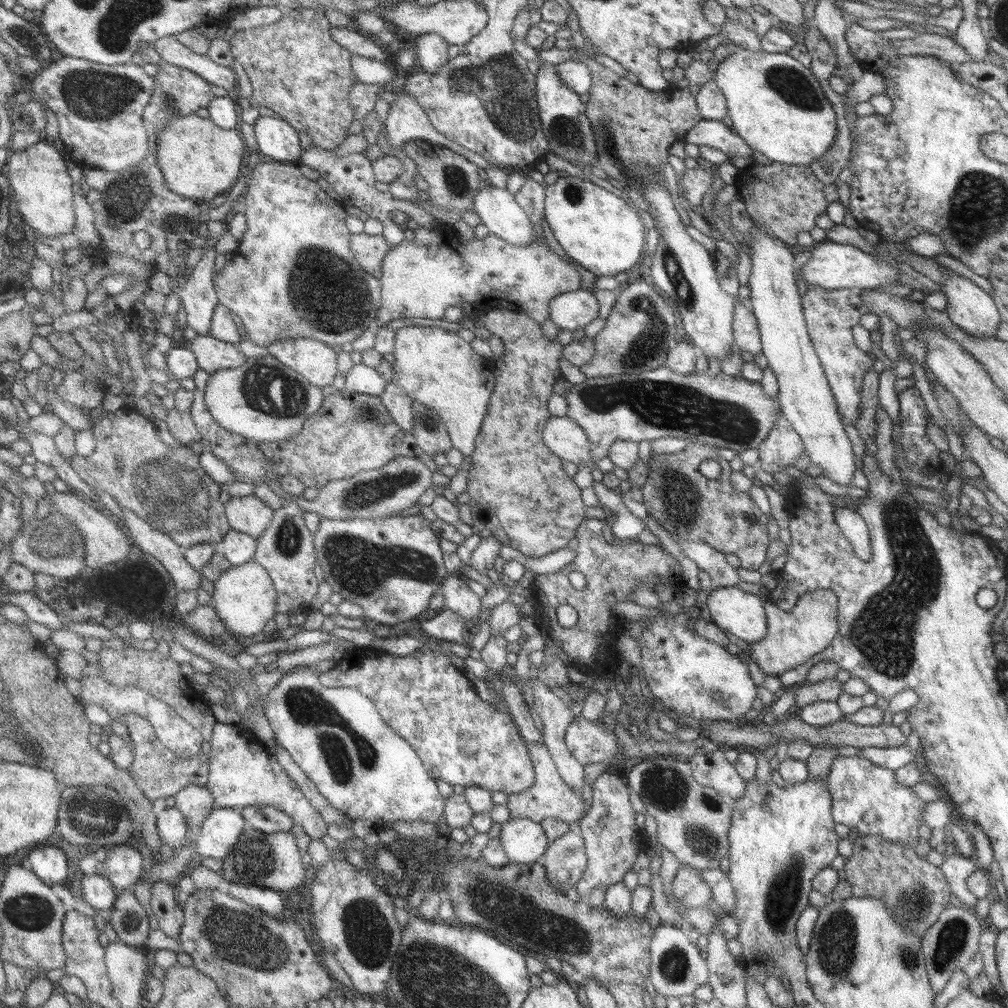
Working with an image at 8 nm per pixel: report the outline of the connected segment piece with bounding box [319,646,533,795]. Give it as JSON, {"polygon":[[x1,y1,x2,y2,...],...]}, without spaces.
{"polygon":[[425,646,410,656,392,656,379,649,354,648,344,652,331,670,319,673,319,678,327,688,353,688,373,700,381,717,385,716,385,723,412,744,433,778,448,785,483,788,507,795,525,792,533,785,533,765,529,762,520,734,513,726,515,722,511,722,509,714,497,713,497,708,483,702,461,667,445,654]]}

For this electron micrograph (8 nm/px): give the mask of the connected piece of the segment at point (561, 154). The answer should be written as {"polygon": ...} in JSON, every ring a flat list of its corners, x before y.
{"polygon":[[539,64,534,77,534,95,537,97,537,108,540,111,540,128,547,134,550,153,575,165,588,166,588,168,597,165,594,134,585,116,584,104,579,101,579,95,560,81,553,64]]}

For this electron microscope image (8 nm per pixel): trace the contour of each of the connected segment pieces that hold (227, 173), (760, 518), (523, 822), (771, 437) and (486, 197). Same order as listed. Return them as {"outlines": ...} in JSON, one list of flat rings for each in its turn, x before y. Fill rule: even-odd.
{"outlines":[[[193,113,172,120,157,136,157,162,161,166,168,188,180,196,197,201,199,204,213,204,230,191,241,174,243,156,245,156,245,139,241,131,221,128,209,117,202,118]],[[688,444,685,449,669,455,651,453,645,482,639,488,643,494,645,510,652,514,673,538,681,537,693,542,702,542,723,554,734,554,741,568,757,570,766,559,766,548,770,543,766,533,768,518,755,506,747,493,739,492,731,486,729,477,732,471,729,463,720,457,717,451,716,448],[706,458,719,461,721,472,717,480,707,480,698,471,699,463]],[[509,818,501,824,498,839,508,862,515,864,540,861,549,844,541,825,526,818]],[[782,416,773,423,767,436,756,449,758,467,769,474,783,472,783,466,794,465,794,460,804,454,799,436]],[[493,186,481,189,475,197,475,211,481,223,487,227,489,234,497,236,500,243,506,245,527,246,533,241,533,228,523,209,517,206,515,197,507,190]]]}

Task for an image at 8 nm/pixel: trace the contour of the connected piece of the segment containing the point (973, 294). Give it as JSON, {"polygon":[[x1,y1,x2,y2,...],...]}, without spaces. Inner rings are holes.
{"polygon":[[949,268,946,269,948,272,944,274,944,282,939,284,938,290,946,296,944,312,951,321,951,324,973,338,994,336,999,326,999,317,996,307,992,302,992,296,985,294,981,288,978,288,969,279,955,274]]}

